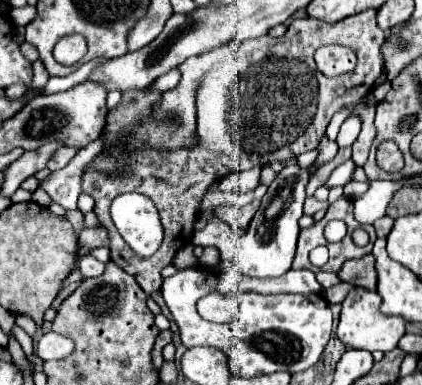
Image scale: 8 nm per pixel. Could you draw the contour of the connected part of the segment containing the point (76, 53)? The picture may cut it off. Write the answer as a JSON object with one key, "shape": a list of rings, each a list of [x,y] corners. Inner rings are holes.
{"shape":[[[79,34],[63,36],[63,38],[55,44],[53,56],[55,56],[57,62],[61,62],[61,64],[65,64],[65,66],[71,66],[71,64],[79,62],[79,60],[85,56],[85,40],[83,40]]]}

